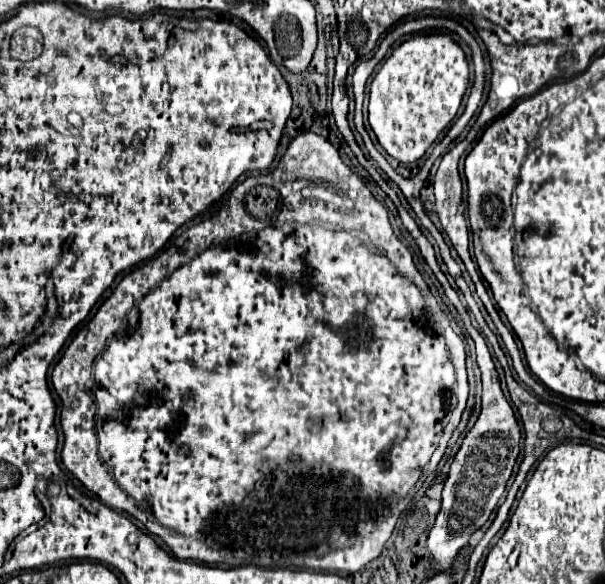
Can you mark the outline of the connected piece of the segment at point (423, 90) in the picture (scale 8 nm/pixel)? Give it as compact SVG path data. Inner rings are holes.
M417 34L400 44L370 86L368 120L380 146L400 162L416 162L456 116L468 86L462 48L448 36Z

